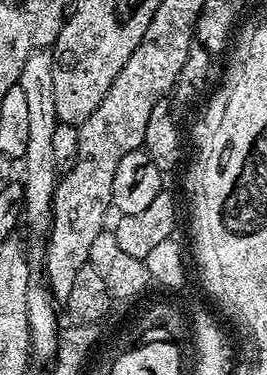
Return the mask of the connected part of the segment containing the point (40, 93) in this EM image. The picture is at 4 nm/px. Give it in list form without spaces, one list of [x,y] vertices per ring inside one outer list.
[[[52,51],[33,52],[31,58],[23,62],[19,87],[23,90],[29,112],[29,136],[27,137],[27,150],[23,157],[23,165],[25,164],[23,224],[24,227],[29,227],[35,235],[44,237],[53,224],[53,195],[59,183],[59,173],[54,157],[54,135],[59,121],[55,114]]]

